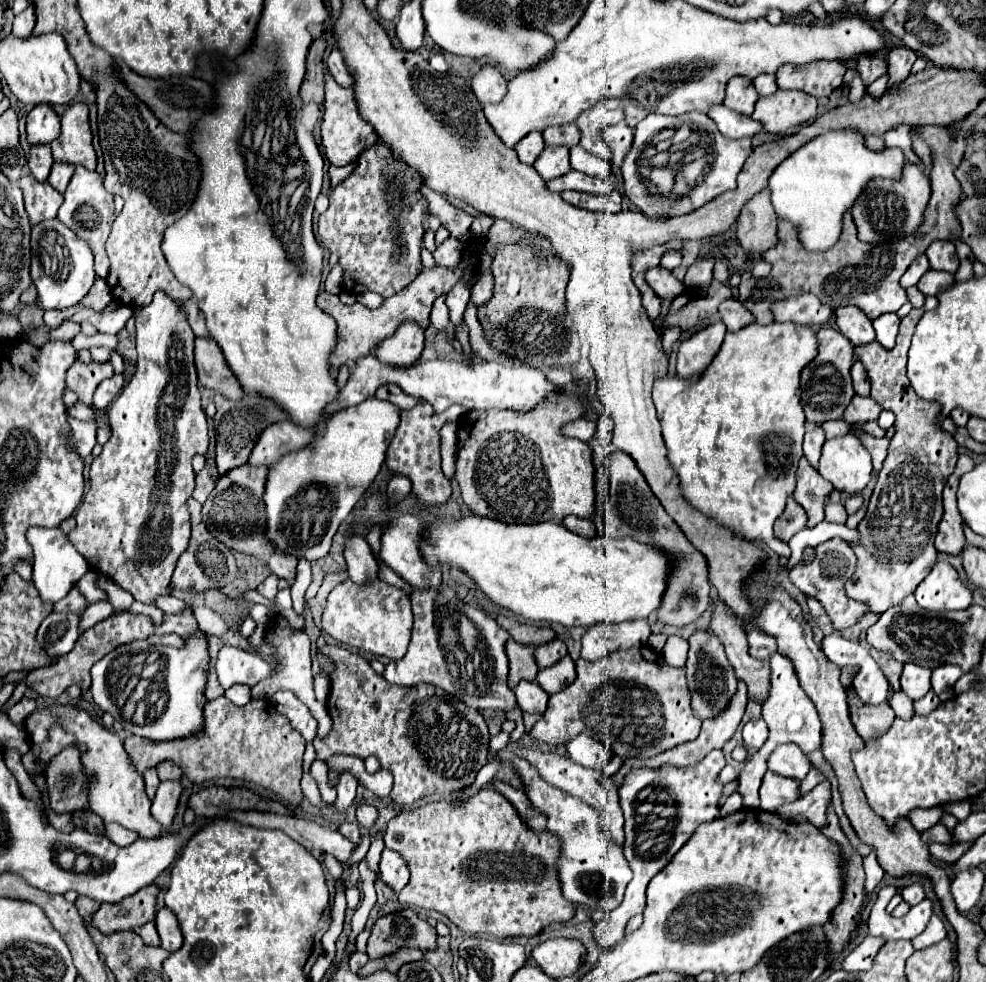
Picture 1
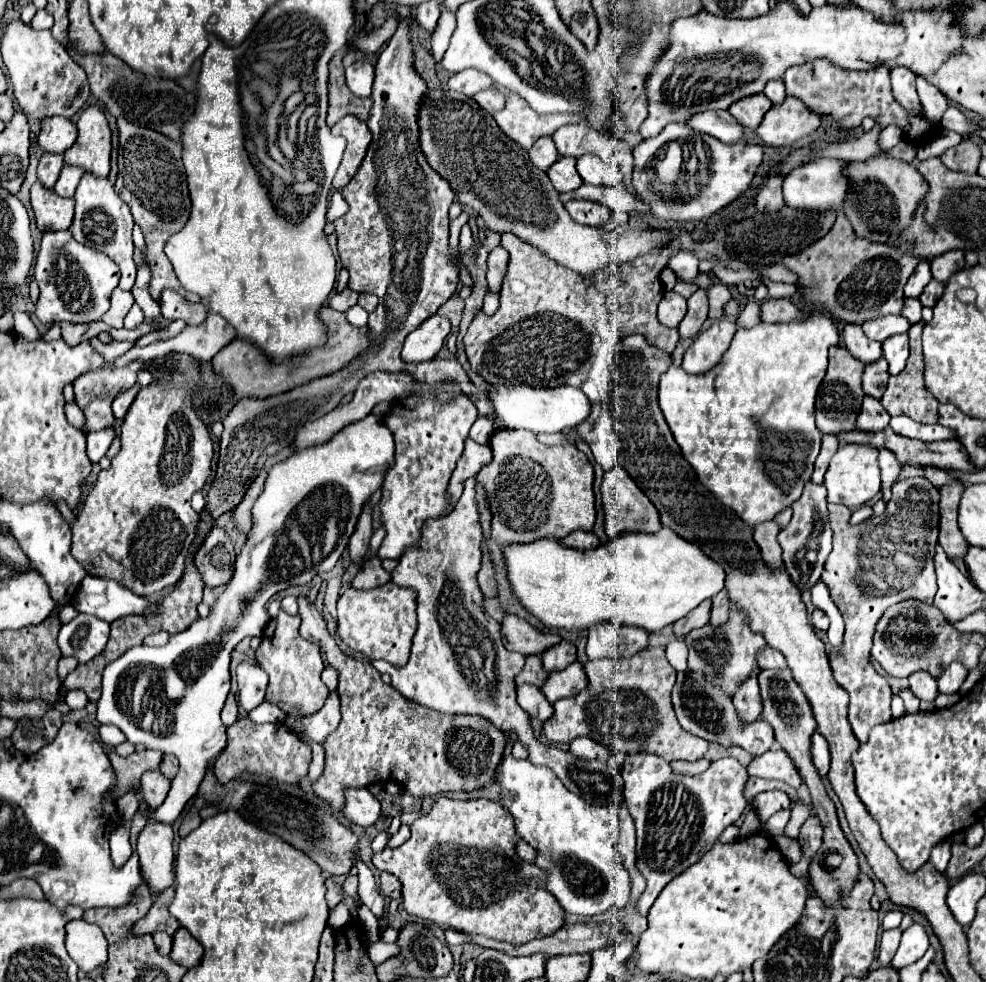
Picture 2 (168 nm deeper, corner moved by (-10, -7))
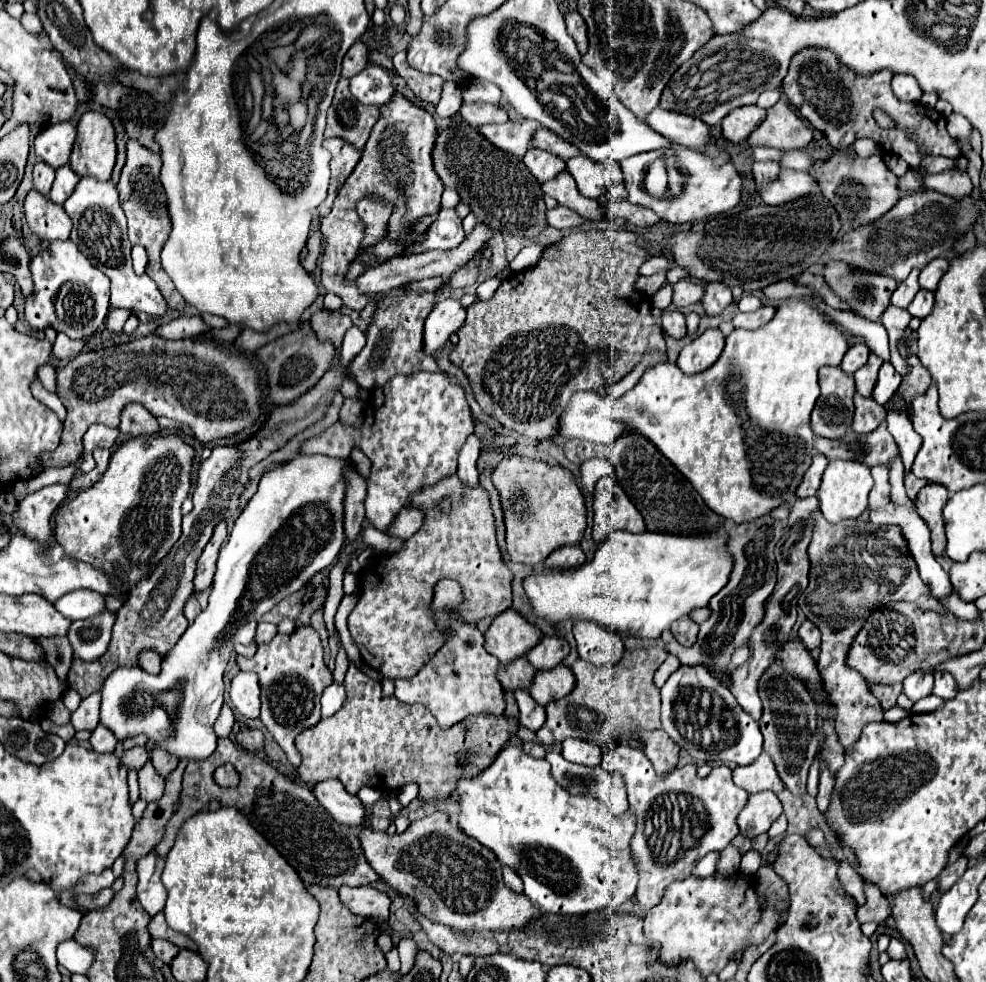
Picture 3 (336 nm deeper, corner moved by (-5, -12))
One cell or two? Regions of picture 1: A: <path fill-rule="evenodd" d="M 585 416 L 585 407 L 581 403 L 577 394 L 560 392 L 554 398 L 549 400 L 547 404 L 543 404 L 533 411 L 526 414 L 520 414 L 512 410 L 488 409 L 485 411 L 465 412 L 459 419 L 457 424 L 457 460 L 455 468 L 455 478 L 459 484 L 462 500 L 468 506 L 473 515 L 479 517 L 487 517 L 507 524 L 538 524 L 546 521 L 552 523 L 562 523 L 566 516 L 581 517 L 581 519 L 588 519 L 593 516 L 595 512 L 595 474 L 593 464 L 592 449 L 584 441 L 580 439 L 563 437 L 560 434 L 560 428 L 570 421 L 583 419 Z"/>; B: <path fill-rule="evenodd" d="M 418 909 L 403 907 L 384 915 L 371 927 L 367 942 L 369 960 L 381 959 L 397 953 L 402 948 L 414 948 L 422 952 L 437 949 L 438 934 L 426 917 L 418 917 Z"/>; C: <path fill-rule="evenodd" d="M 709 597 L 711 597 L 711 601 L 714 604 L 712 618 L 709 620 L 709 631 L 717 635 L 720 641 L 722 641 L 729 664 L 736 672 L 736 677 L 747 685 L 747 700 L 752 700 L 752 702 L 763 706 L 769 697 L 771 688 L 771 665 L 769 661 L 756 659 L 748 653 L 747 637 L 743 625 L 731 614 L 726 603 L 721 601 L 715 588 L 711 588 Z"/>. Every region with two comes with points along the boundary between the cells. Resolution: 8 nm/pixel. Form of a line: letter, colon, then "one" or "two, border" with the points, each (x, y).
A: one
B: one
C: one

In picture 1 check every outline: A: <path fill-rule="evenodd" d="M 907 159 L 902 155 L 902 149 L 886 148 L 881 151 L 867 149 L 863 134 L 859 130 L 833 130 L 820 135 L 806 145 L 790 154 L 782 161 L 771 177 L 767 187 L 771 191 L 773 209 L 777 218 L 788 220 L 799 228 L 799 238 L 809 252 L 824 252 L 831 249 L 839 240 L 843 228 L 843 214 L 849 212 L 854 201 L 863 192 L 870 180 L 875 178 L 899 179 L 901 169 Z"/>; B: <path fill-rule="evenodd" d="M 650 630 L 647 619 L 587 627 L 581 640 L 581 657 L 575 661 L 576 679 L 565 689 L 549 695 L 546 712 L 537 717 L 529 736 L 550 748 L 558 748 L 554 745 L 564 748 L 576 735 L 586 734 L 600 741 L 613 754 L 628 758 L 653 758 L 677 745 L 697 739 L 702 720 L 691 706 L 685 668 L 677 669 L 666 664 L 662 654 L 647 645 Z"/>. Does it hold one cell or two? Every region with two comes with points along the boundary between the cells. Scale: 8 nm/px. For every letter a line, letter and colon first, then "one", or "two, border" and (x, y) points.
A: one
B: two, border (646, 644), (637, 644), (629, 648), (608, 652), (599, 660), (589, 661), (581, 657)

